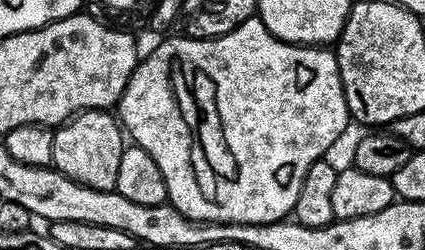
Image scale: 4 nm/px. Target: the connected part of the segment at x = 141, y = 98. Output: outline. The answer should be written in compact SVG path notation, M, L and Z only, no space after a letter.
M258 18L241 22L241 26L237 26L229 34L215 36L211 40L194 40L186 34L178 35L163 38L168 40L161 41L148 56L146 53L135 65L135 73L129 78L117 105L117 116L126 135L130 139L132 136L135 139L132 141L144 148L153 162L157 162L161 174L165 174L168 201L190 220L201 220L205 224L274 224L290 217L295 210L297 194L301 194L305 174L309 174L309 166L328 155L327 151L342 138L343 131L349 125L343 83L339 77L339 63L334 51L327 46L290 44L279 40Z

